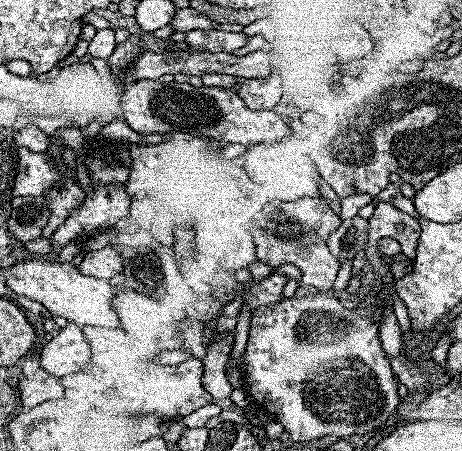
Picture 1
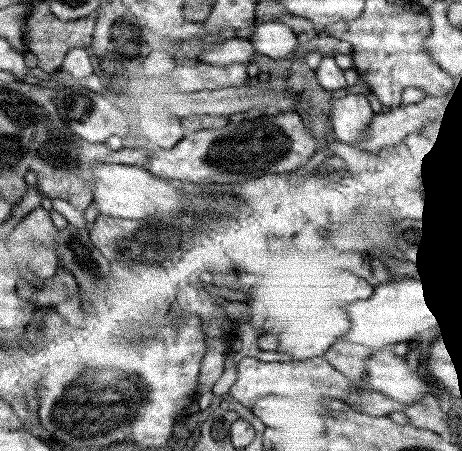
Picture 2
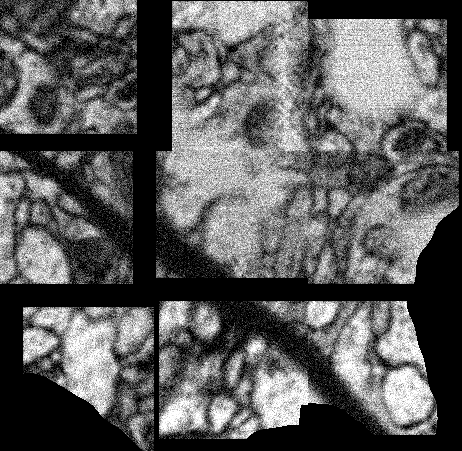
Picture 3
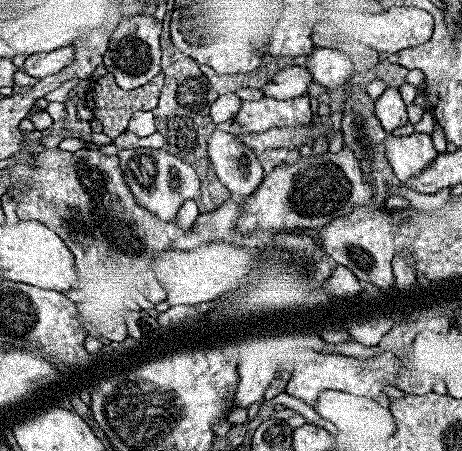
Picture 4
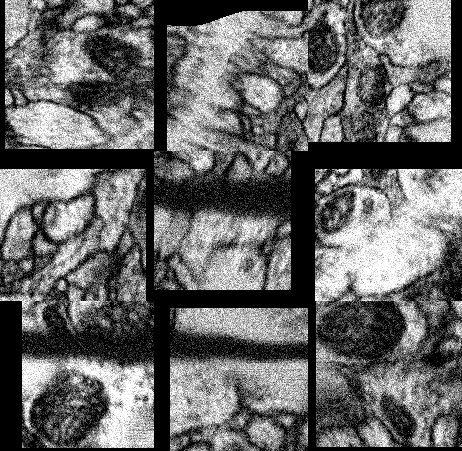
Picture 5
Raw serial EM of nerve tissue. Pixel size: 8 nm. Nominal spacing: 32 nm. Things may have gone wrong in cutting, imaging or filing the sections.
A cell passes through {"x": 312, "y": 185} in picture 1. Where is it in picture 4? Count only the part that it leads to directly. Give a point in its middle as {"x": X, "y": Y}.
{"x": 186, "y": 283}

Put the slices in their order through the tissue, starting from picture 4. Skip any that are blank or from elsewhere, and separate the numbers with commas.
4, 5, 2, 3, 1

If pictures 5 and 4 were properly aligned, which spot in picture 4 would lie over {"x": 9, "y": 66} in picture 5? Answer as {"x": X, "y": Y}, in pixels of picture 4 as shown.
{"x": 1, "y": 176}

